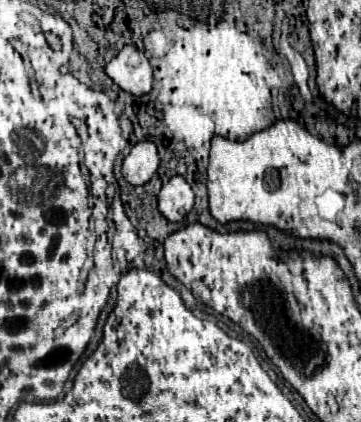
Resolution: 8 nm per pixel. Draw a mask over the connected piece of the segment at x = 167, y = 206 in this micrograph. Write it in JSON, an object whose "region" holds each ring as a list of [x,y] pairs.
{"region":[[[182,176],[170,178],[158,194],[158,210],[170,222],[182,222],[194,206],[194,192]]]}

